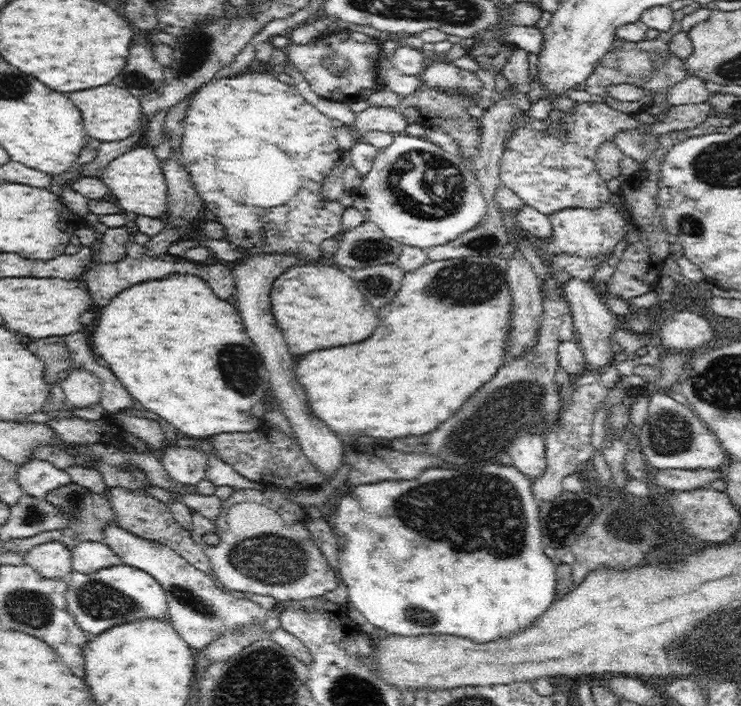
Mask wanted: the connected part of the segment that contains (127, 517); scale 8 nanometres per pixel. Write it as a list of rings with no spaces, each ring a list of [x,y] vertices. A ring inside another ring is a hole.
[[[109,487],[107,496],[116,514],[115,522],[120,528],[124,528],[136,536],[148,540],[154,539],[159,543],[169,546],[198,570],[209,575],[213,574],[212,563],[210,563],[210,559],[206,556],[203,546],[198,545],[192,538],[190,530],[186,530],[184,526],[180,526],[180,523],[176,523],[168,504],[162,503],[149,494],[135,492],[135,490],[132,492],[122,487]]]

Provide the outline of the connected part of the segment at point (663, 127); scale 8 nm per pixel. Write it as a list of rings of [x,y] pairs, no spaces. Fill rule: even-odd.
[[[706,100],[701,103],[688,103],[672,107],[664,113],[664,119],[648,125],[648,133],[660,138],[663,134],[677,130],[686,130],[700,126],[710,114],[712,103]]]

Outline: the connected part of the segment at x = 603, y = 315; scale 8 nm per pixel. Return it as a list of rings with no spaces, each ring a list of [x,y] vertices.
[[[571,276],[568,282],[562,284],[565,298],[570,303],[573,316],[573,323],[576,330],[577,341],[584,353],[584,361],[586,361],[586,370],[584,375],[577,378],[578,382],[573,385],[575,389],[586,384],[594,384],[598,382],[600,375],[598,371],[606,369],[613,363],[612,348],[610,347],[610,338],[614,336],[614,330],[620,321],[620,318],[608,308],[604,300],[602,292],[598,292],[596,286],[589,281],[578,279]]]

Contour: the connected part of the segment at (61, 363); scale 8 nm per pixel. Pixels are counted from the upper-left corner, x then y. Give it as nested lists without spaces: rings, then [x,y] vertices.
[[[47,336],[33,339],[26,348],[37,356],[45,368],[43,374],[48,386],[59,381],[59,374],[67,370],[71,364],[71,354],[63,336]]]

